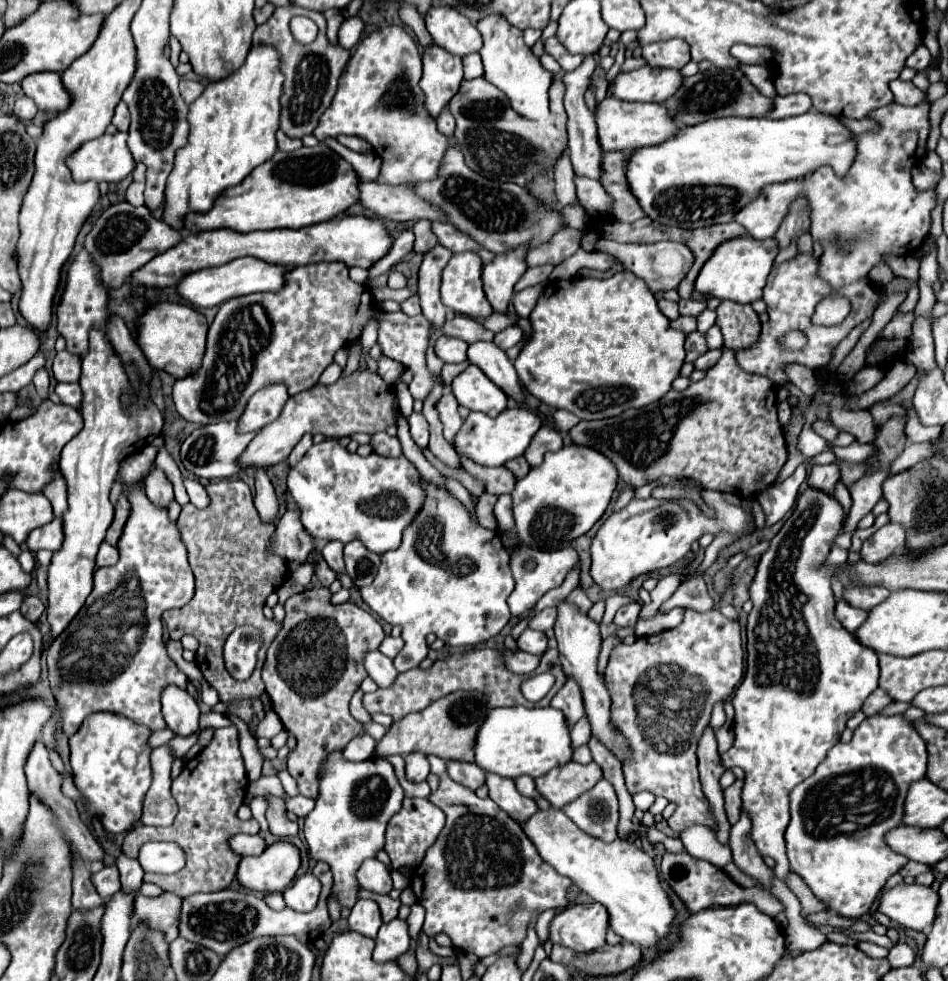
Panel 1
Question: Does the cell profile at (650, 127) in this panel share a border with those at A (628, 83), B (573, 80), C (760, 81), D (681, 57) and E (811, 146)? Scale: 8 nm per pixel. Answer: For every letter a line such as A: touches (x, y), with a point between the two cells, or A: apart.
A: touches (635, 101)
B: touches (598, 134)
C: apart
D: apart
E: touches (657, 144)

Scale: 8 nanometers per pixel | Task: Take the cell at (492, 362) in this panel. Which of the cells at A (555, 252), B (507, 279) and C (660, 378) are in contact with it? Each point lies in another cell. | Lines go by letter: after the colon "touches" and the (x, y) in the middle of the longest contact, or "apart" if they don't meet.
A: apart
B: apart
C: touches (517, 374)

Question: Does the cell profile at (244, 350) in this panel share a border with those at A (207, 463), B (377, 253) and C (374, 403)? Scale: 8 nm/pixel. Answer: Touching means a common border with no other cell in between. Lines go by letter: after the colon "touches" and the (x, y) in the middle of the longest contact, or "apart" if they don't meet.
A: touches (217, 421)
B: touches (320, 262)
C: touches (305, 390)

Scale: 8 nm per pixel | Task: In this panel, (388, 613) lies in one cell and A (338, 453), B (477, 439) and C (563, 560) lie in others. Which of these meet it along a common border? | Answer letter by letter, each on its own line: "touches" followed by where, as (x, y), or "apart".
A: touches (412, 518)
B: apart
C: touches (514, 586)

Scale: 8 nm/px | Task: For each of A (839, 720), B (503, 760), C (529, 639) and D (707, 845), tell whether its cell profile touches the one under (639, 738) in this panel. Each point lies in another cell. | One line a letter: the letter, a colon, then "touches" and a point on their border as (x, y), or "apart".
A: touches (742, 676)
B: apart
C: apart
D: touches (697, 824)

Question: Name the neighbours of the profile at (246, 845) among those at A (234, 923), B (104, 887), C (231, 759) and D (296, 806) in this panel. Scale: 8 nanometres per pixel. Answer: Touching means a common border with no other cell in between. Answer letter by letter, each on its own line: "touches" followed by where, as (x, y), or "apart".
A: apart
B: apart
C: touches (233, 835)
D: apart

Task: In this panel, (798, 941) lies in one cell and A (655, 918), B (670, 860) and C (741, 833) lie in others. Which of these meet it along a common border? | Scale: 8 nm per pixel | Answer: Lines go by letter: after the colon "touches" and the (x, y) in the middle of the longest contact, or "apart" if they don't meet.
A: apart
B: touches (778, 899)
C: touches (770, 881)

